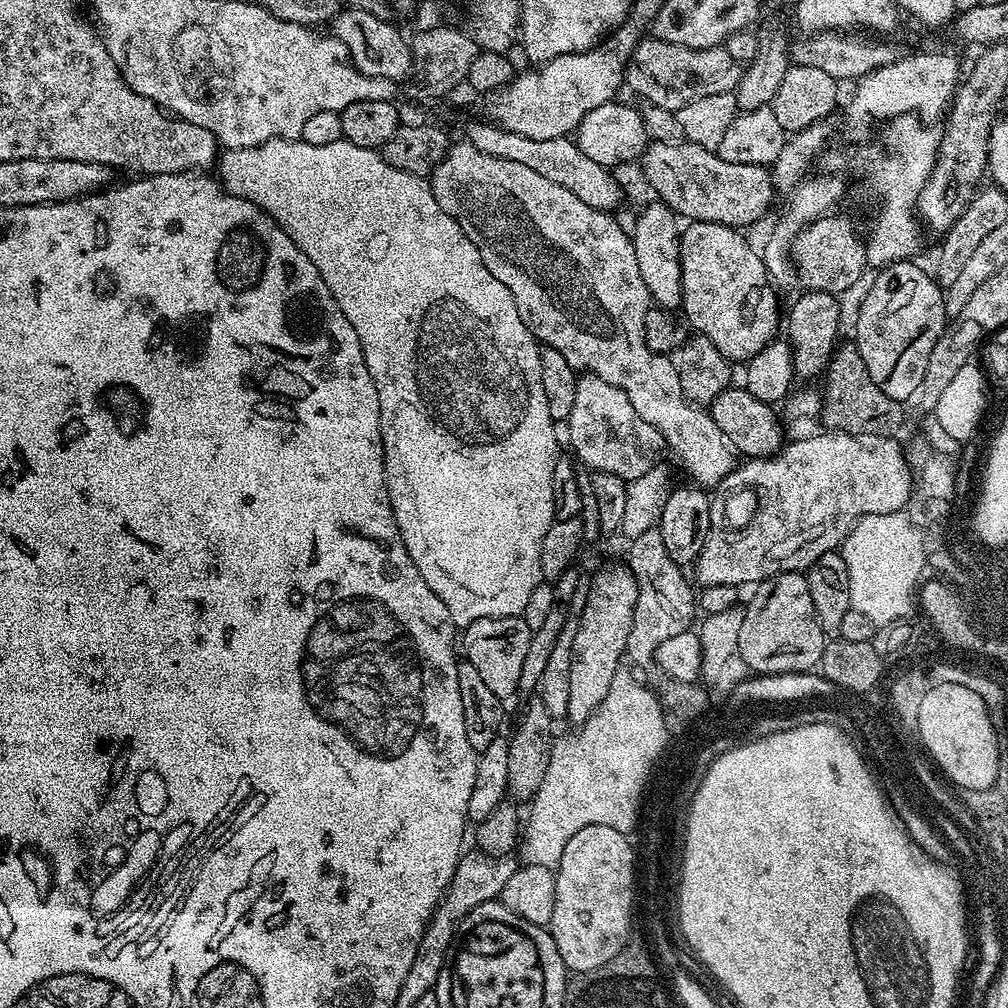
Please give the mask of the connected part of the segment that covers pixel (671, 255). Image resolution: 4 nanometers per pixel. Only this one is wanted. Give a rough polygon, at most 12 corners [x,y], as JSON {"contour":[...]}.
{"contour":[[653,202],[630,228],[655,307],[683,305],[681,225]]}

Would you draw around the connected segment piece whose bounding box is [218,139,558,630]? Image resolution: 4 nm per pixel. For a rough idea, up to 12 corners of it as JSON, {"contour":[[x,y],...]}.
{"contour":[[345,139],[225,151],[378,390],[402,542],[523,614],[557,425],[514,294]]}

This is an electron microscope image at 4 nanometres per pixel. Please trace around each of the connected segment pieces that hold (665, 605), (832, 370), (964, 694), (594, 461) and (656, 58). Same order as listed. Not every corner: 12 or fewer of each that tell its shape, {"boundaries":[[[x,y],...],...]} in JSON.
{"boundaries":[[[659,527],[632,538],[638,582],[626,656],[651,665],[698,600]],[[841,343],[822,387],[823,427],[855,436],[899,433],[905,405]],[[964,686],[927,691],[918,730],[958,788],[988,792],[999,744],[987,706]],[[584,374],[566,419],[575,459],[629,482],[650,467],[648,423]],[[645,37],[625,85],[676,111],[733,93],[741,65],[727,47]]]}

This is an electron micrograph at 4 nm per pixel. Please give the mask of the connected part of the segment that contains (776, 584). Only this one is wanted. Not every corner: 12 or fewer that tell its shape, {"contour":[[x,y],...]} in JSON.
{"contour":[[804,572],[744,608],[736,647],[756,674],[812,672],[826,637]]}

